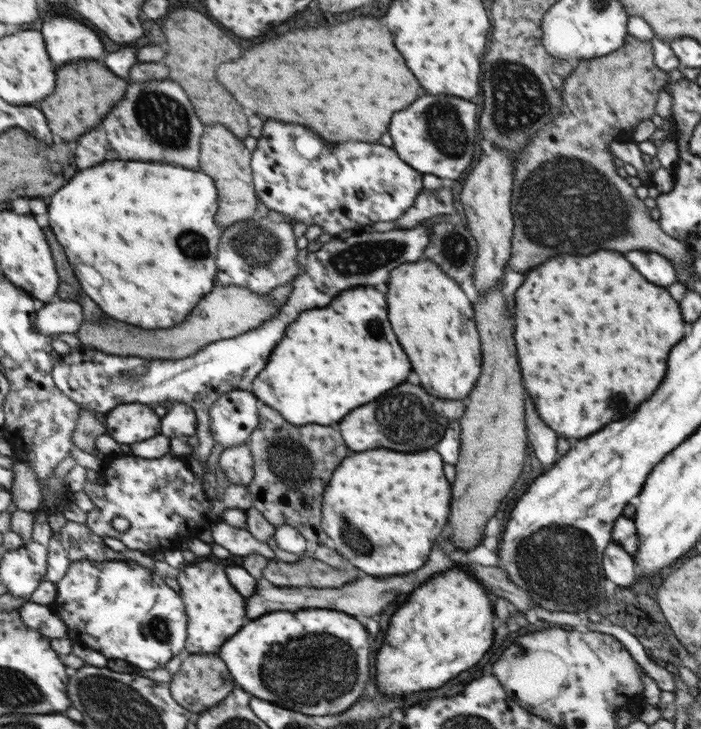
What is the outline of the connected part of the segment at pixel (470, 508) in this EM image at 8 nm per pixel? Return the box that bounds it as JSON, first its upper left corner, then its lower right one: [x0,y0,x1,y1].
[449,282,527,550]

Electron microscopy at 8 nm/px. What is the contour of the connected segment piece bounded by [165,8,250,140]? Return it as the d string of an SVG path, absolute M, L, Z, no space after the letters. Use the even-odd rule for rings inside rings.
M175 10L165 22L165 32L171 42L171 52L167 56L169 79L179 82L196 108L200 120L206 126L223 124L241 140L250 135L249 122L243 106L229 94L229 90L217 80L217 68L223 62L235 60L241 54L239 44L211 18L197 10Z

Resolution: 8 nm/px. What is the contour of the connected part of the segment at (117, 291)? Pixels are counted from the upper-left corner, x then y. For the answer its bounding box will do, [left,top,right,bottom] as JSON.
[49,162,223,328]

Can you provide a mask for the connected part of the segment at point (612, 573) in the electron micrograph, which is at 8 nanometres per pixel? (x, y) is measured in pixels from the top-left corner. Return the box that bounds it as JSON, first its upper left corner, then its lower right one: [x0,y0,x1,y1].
[603,544,635,588]

